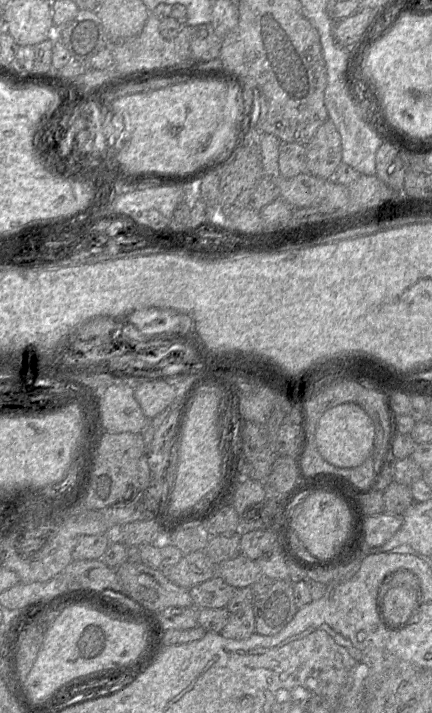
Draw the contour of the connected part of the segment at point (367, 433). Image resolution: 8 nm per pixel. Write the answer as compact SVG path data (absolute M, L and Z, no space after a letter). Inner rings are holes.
M343 403L325 411L315 427L315 445L322 458L330 465L350 469L360 466L370 455L375 428L368 414L357 404Z

